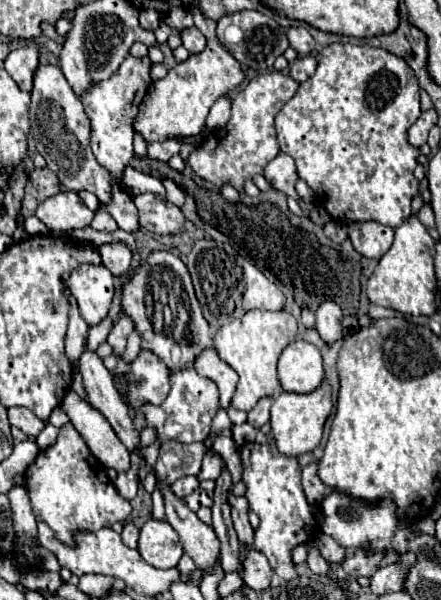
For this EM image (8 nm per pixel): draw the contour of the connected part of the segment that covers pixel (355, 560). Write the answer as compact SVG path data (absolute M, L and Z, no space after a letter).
M358 550L356 554L344 558L342 568L344 568L344 572L346 572L348 576L352 576L352 578L358 578L358 576L370 578L370 576L378 570L378 564L380 564L382 556L384 556L384 554L372 554L372 556L366 556L362 550Z

